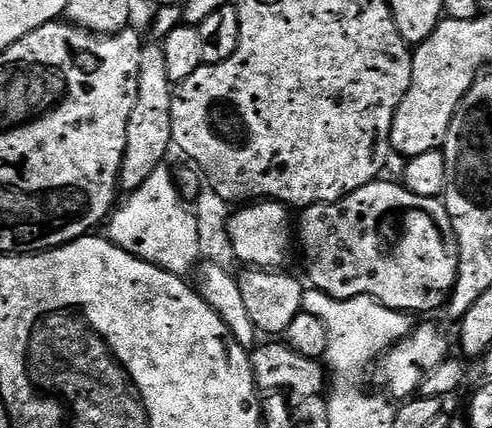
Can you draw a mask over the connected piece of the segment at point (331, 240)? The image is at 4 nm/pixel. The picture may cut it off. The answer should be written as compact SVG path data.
M378 181L363 185L363 189L355 189L347 197L343 197L334 203L316 203L304 208L300 212L301 227L299 223L299 251L305 254L305 271L314 288L335 299L357 298L366 295L377 299L382 305L391 310L418 313L417 311L433 311L436 307L444 308L449 295L455 285L455 277L459 273L459 245L455 237L455 229L451 229L451 217L447 213L444 202L440 198L428 199L411 193L408 187L397 181Z

